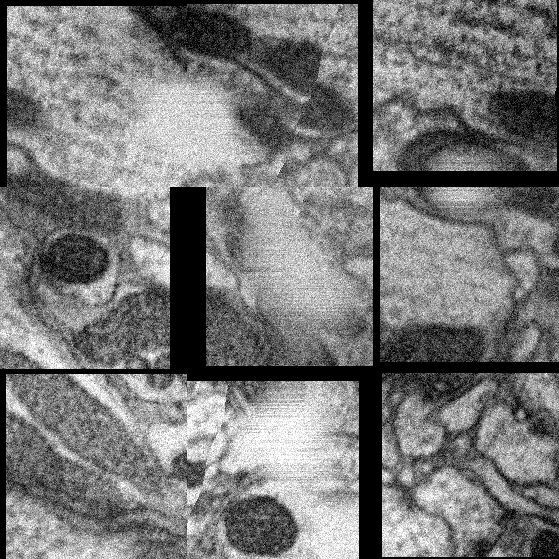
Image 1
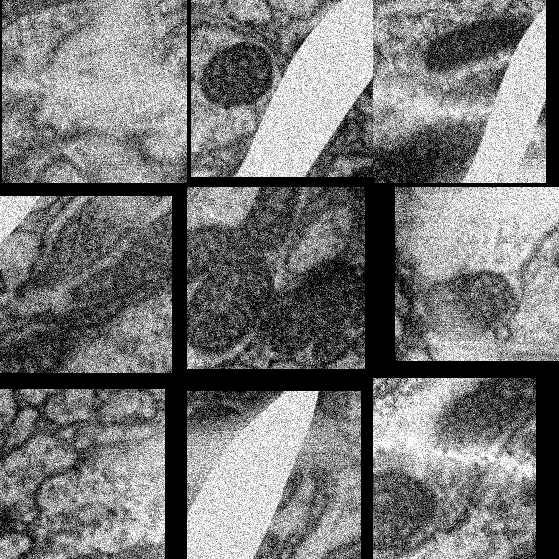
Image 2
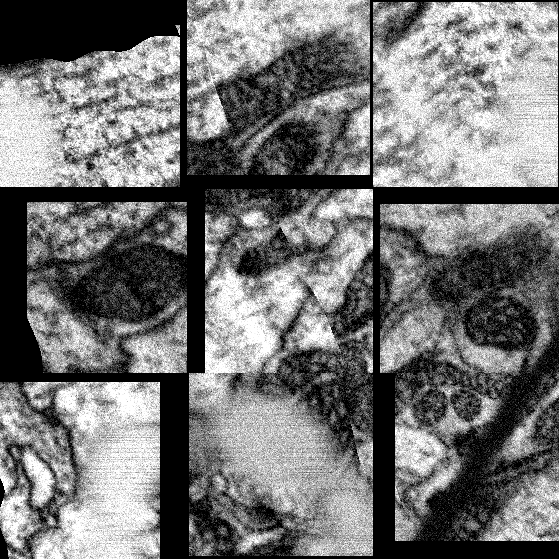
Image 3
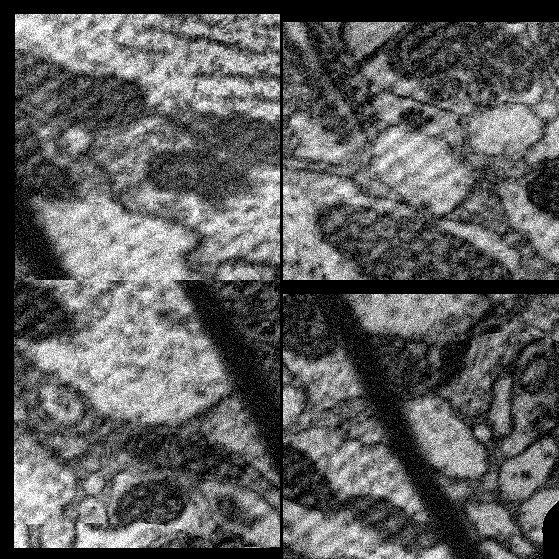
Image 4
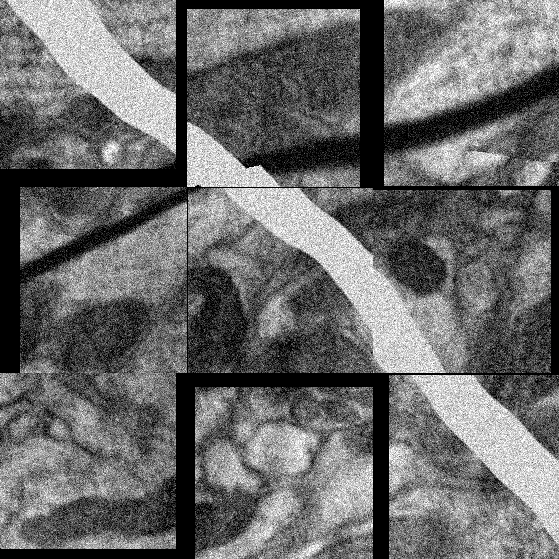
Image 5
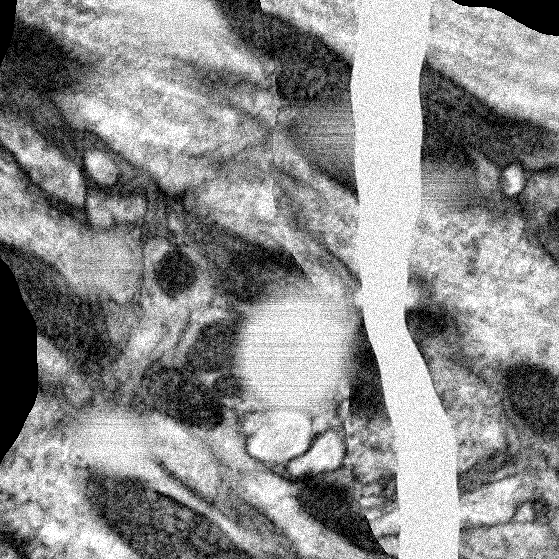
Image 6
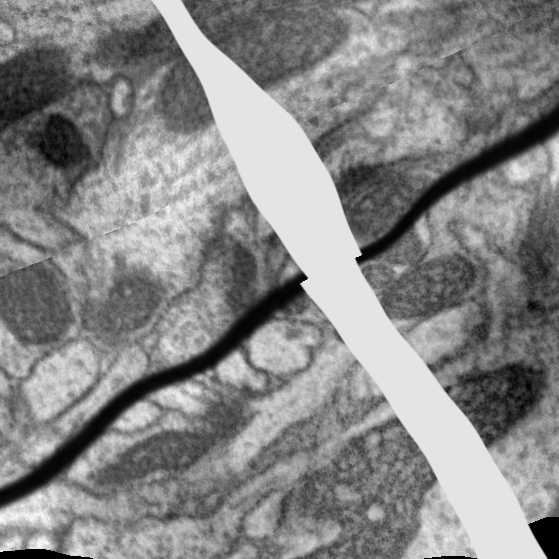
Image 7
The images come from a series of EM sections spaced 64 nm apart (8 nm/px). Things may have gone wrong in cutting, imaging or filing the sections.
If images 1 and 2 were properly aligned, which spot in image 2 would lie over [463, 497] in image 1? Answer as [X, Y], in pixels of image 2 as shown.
[23, 463]

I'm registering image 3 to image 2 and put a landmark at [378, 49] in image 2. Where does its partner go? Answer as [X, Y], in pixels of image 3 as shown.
[464, 122]

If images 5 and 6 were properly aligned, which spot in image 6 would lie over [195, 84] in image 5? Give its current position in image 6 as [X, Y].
[475, 107]

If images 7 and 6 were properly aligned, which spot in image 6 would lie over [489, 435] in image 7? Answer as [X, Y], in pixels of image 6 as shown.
[121, 532]

